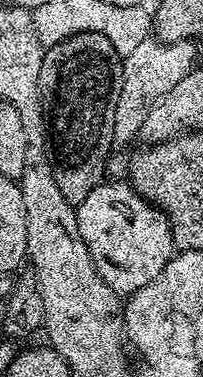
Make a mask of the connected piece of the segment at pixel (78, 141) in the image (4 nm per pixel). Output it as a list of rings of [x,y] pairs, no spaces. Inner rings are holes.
[[[78,33],[60,43],[49,46],[42,54],[42,107],[48,122],[48,137],[52,142],[52,160],[56,187],[64,194],[68,203],[77,206],[97,185],[103,184],[106,173],[106,160],[110,148],[115,148],[114,124],[116,123],[116,103],[122,90],[123,57],[99,33]],[[94,81],[99,85],[98,97],[94,94]]]

